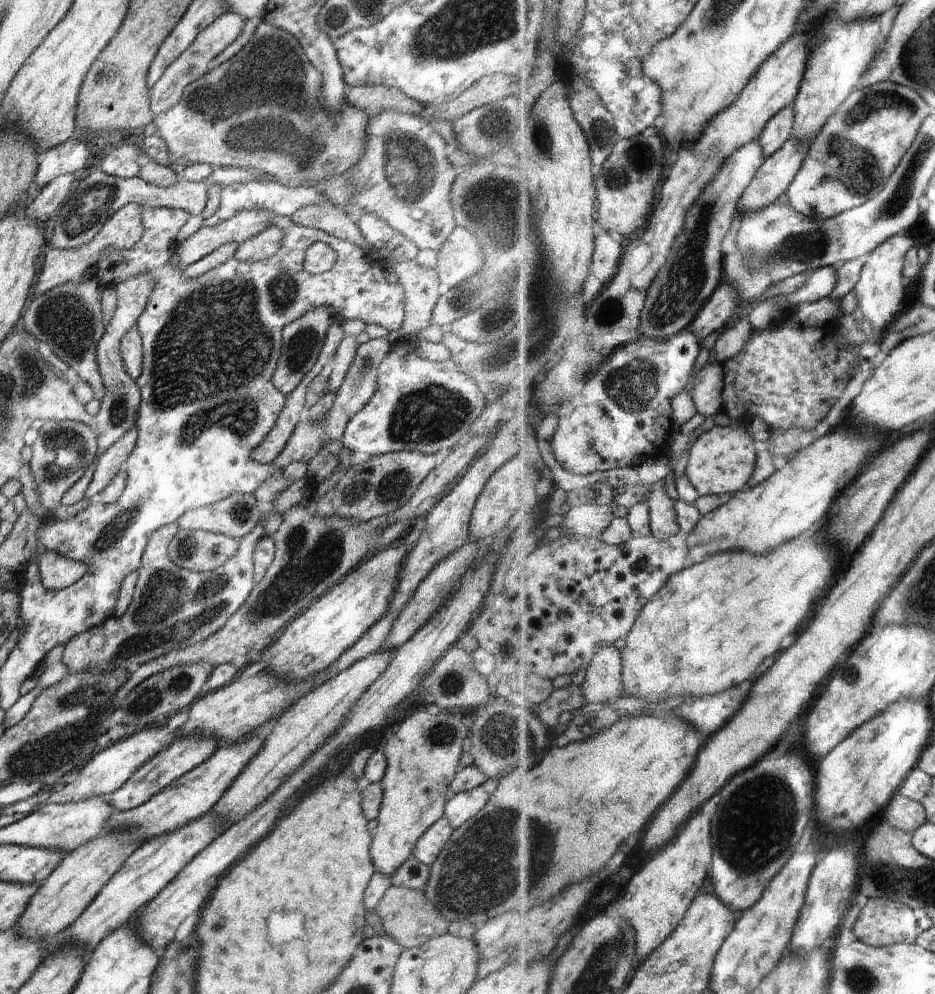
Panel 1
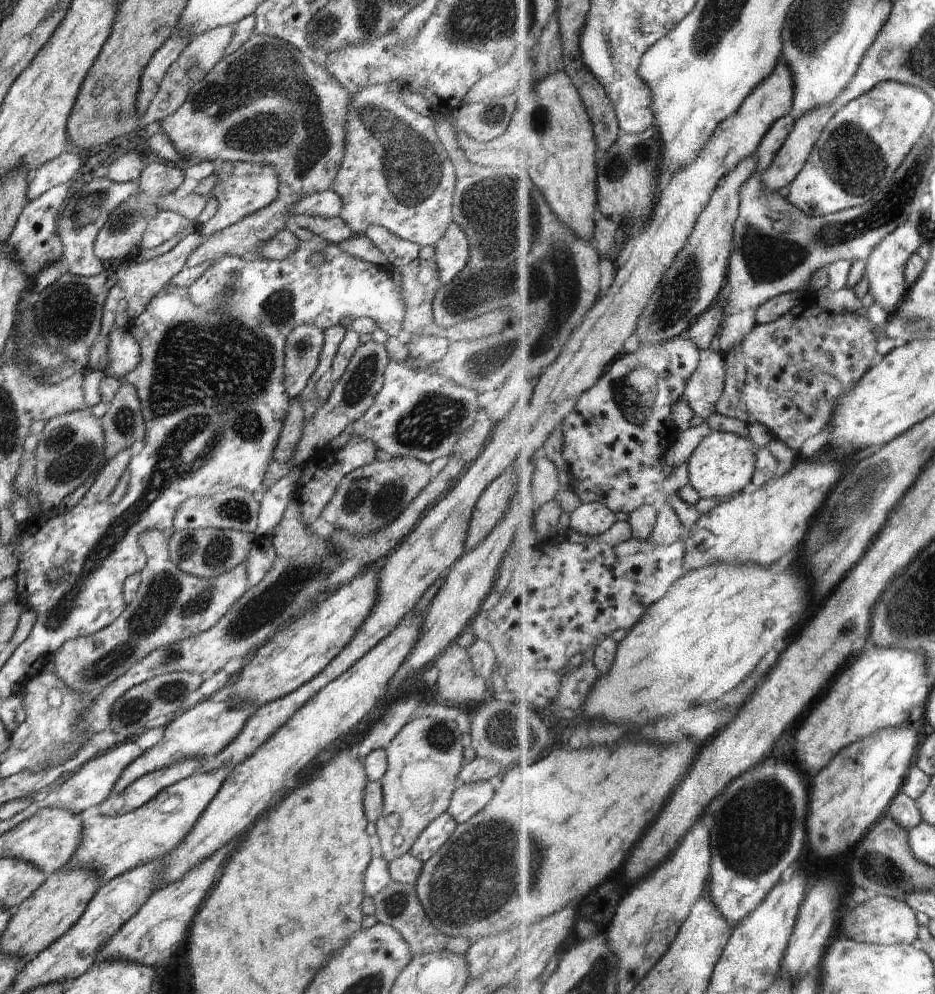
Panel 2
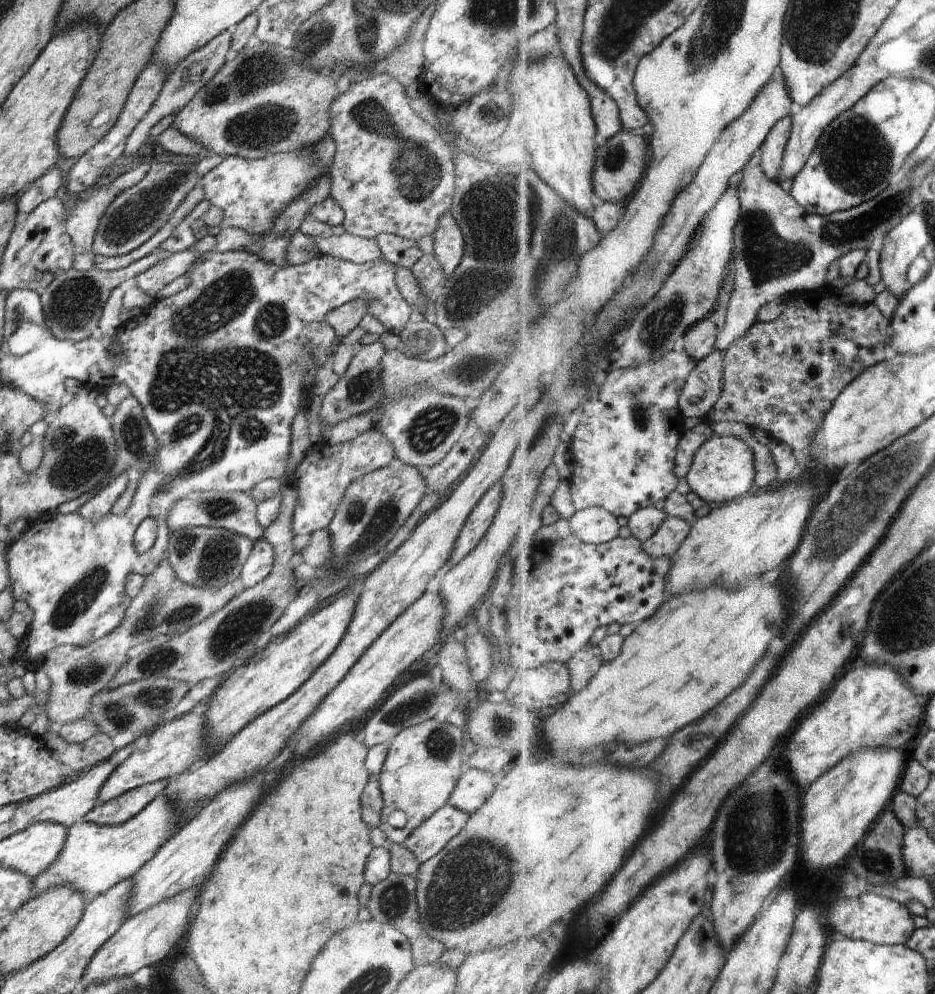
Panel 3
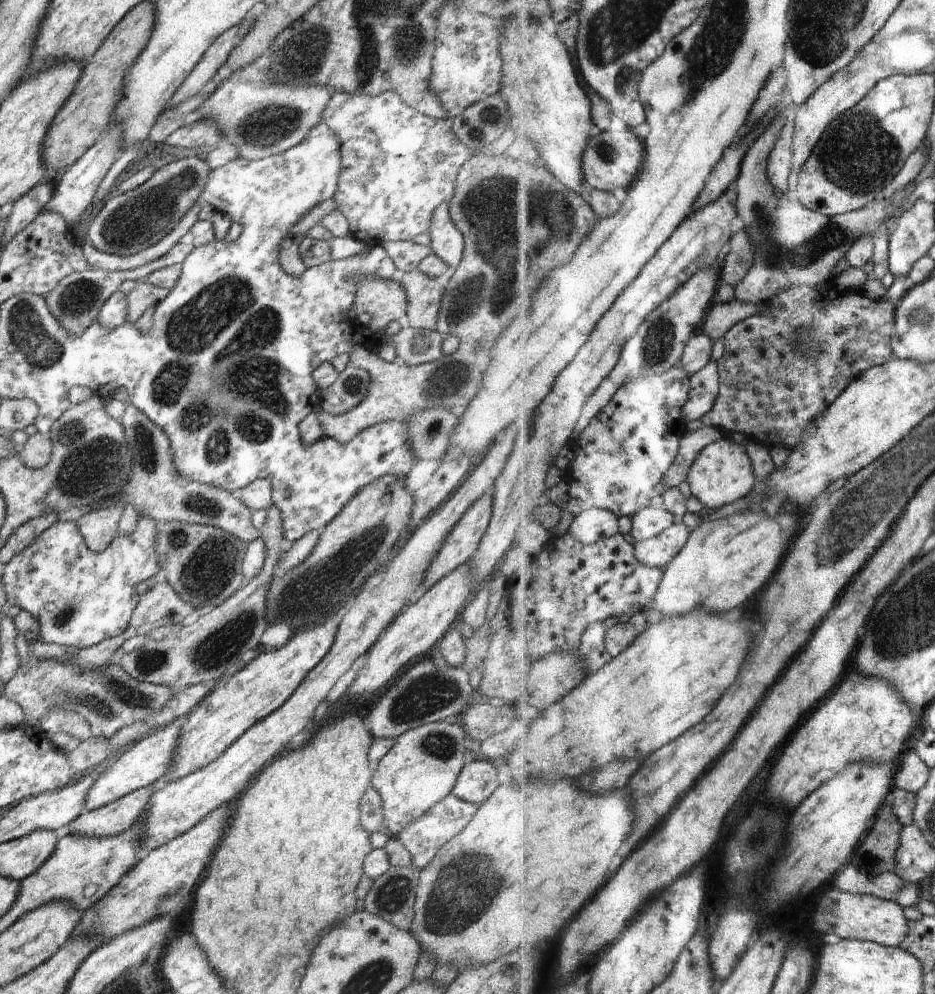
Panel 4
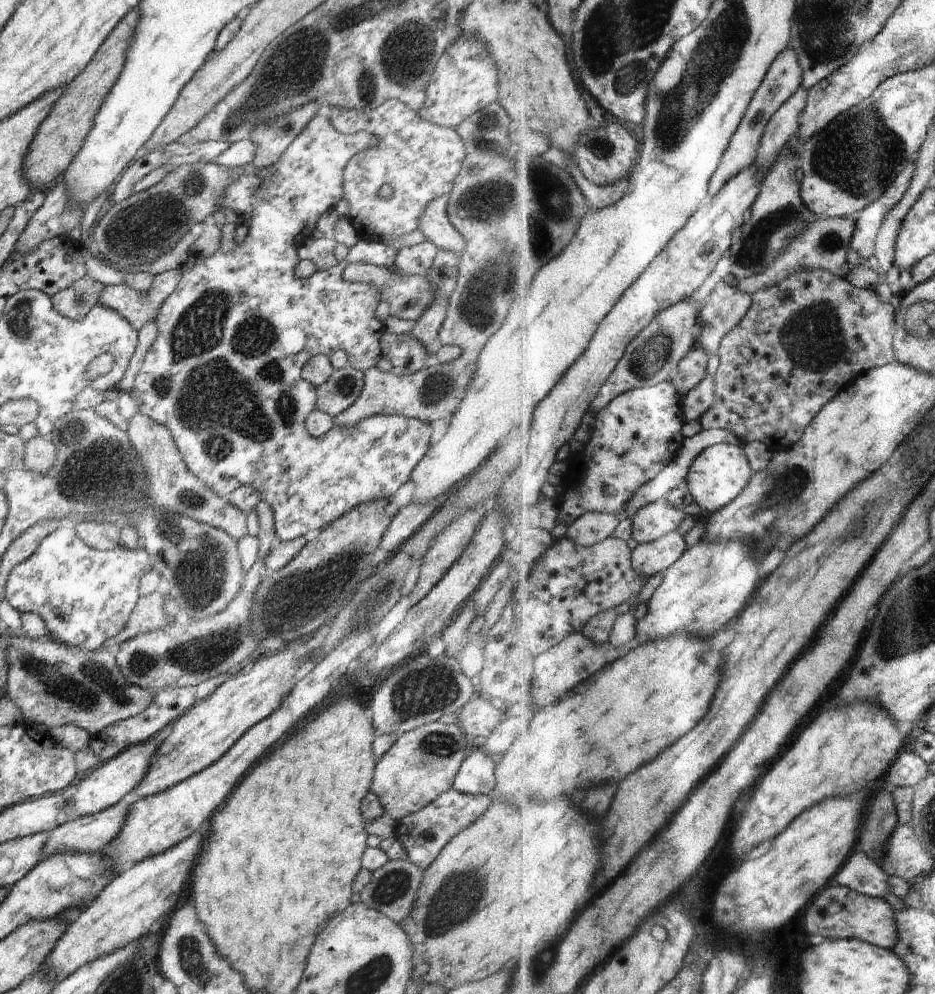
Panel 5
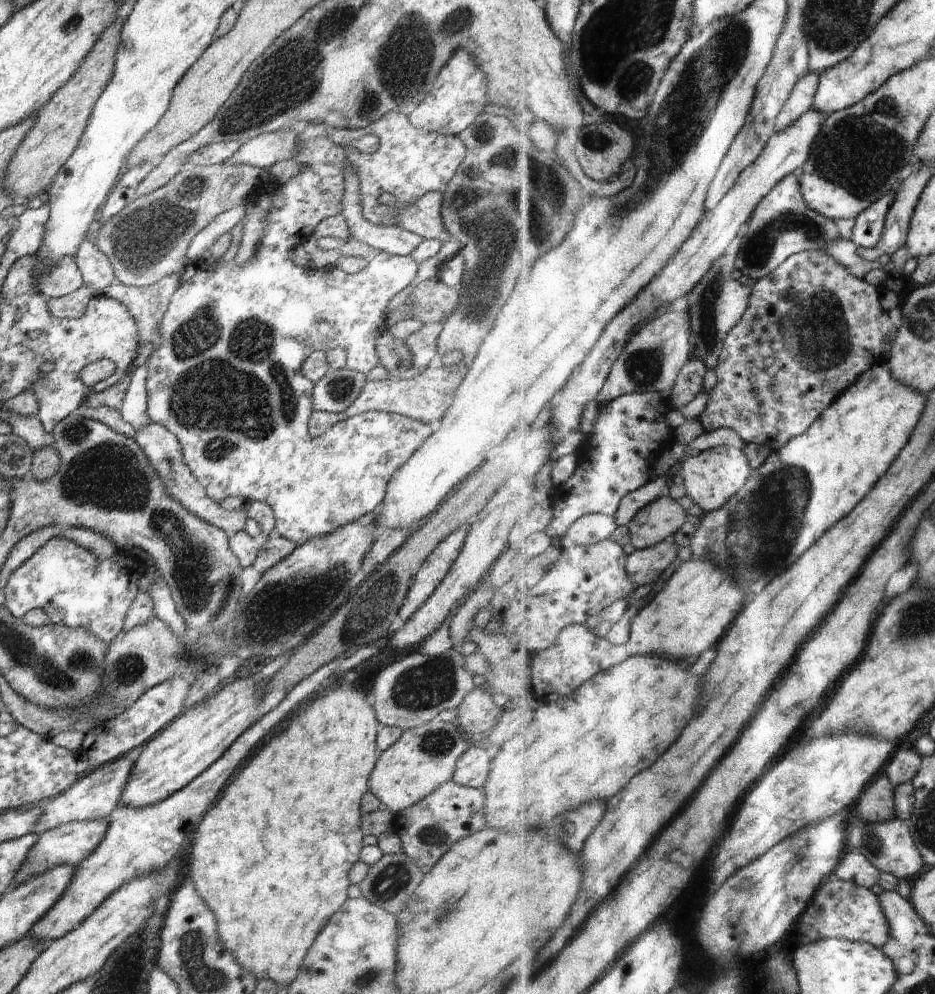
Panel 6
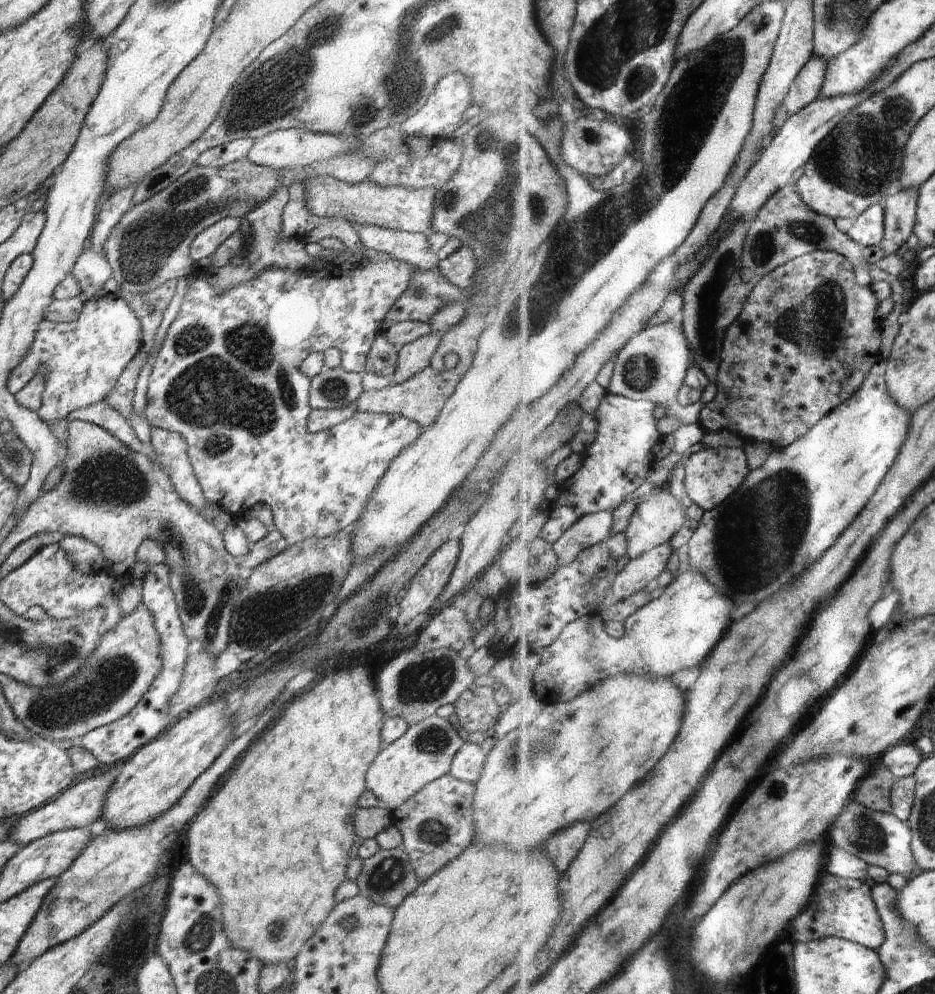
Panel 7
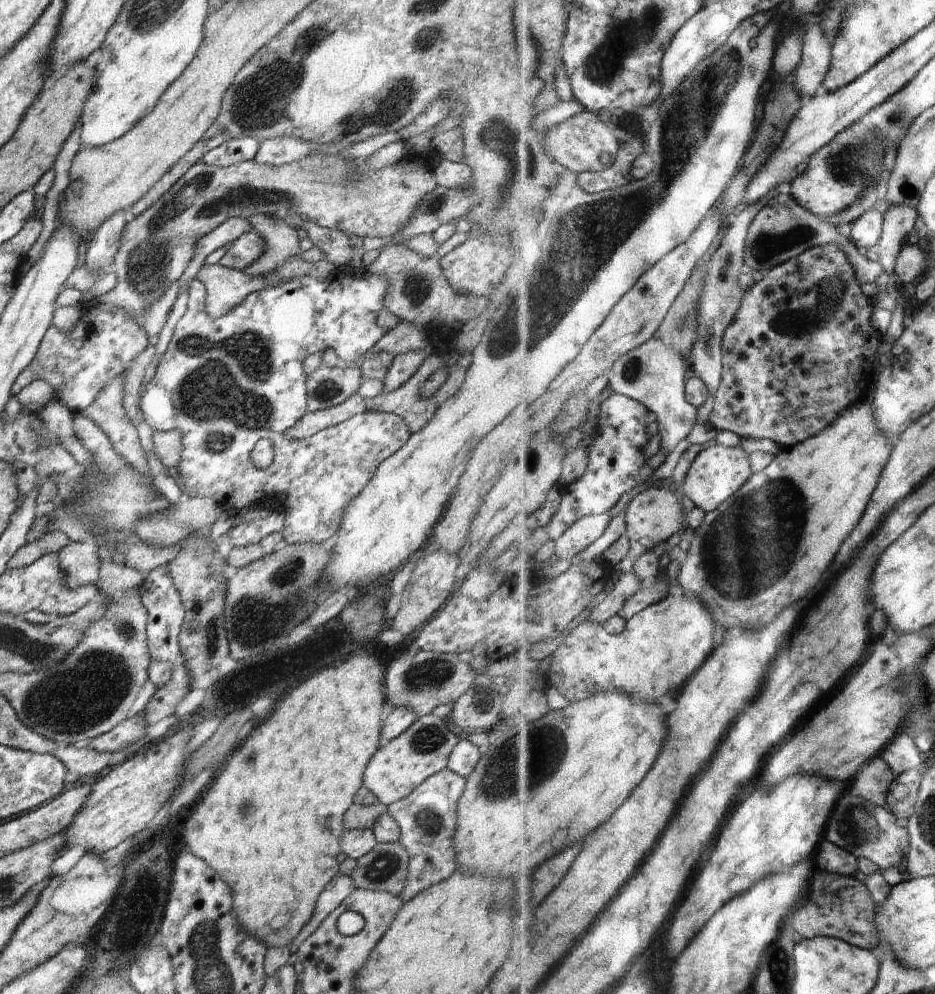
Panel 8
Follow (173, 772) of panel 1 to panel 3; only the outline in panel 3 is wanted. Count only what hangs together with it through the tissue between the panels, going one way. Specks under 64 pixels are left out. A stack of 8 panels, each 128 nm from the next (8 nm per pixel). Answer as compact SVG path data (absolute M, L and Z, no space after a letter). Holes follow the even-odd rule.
M162 779L130 789L122 796L94 807L80 819L80 822L109 827L124 824L144 810L156 796L162 795L164 787L168 783L169 779Z

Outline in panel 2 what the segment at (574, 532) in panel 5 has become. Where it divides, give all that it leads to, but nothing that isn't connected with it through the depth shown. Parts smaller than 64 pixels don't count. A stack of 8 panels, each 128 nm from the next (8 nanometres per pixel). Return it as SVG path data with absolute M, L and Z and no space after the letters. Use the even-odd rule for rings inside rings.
M584 504L572 514L571 528L580 534L596 536L608 532L618 521L616 514L602 504Z

